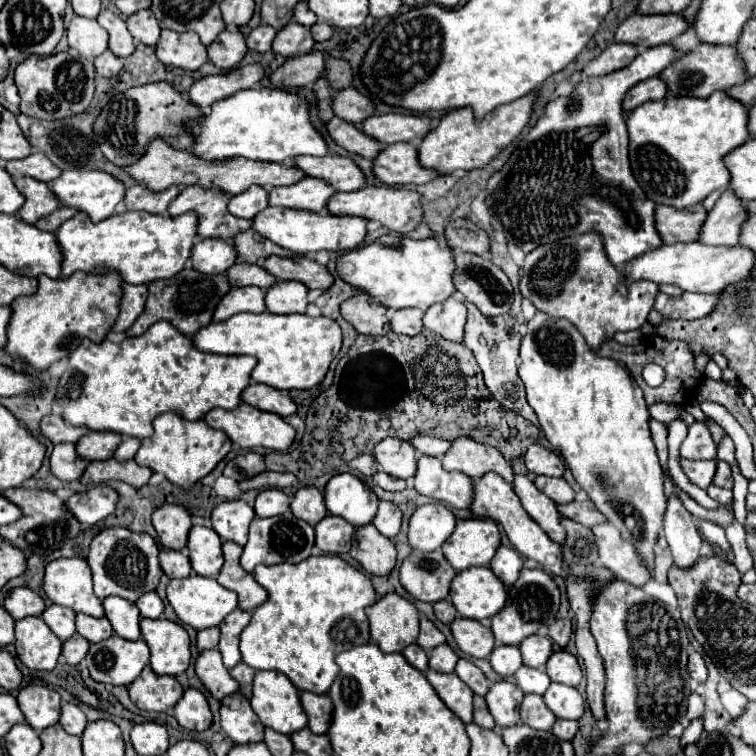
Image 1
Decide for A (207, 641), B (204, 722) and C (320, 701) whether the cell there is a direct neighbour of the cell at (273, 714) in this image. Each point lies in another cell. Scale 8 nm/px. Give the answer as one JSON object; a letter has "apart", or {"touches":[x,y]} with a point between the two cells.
{"A":"apart","B":"apart","C":{"touches":[303,709]}}

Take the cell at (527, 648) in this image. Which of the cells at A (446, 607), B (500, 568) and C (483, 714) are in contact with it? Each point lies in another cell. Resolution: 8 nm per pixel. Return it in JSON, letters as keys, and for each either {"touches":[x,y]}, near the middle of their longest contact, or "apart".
{"A":"apart","B":"apart","C":"apart"}

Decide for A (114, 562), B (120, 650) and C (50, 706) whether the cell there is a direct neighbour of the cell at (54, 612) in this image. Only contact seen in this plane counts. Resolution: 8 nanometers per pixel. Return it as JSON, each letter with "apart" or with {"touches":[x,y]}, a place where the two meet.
{"A":"apart","B":"apart","C":"apart"}

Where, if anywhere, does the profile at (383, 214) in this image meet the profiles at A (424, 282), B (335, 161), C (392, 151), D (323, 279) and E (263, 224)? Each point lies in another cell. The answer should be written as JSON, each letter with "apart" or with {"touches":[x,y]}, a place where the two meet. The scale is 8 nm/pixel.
{"A":{"touches":[399,234]},"B":{"touches":[350,191]},"C":{"touches":[392,185]},"D":"apart","E":{"touches":[346,215]}}

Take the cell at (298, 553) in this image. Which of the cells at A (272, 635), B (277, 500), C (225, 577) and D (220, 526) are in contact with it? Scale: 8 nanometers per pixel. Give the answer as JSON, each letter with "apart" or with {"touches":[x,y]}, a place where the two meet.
{"A":{"touches":[280,563]},"B":{"touches":[272,515]},"C":{"touches":[240,563]},"D":{"touches":[248,531]}}

